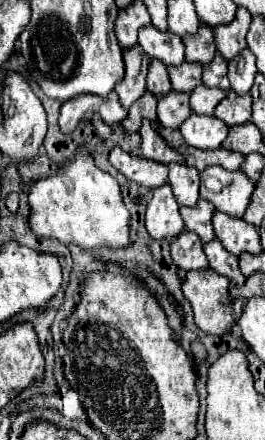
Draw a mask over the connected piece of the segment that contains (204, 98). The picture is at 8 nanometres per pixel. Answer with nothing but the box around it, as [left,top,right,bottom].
[190,84,226,116]

